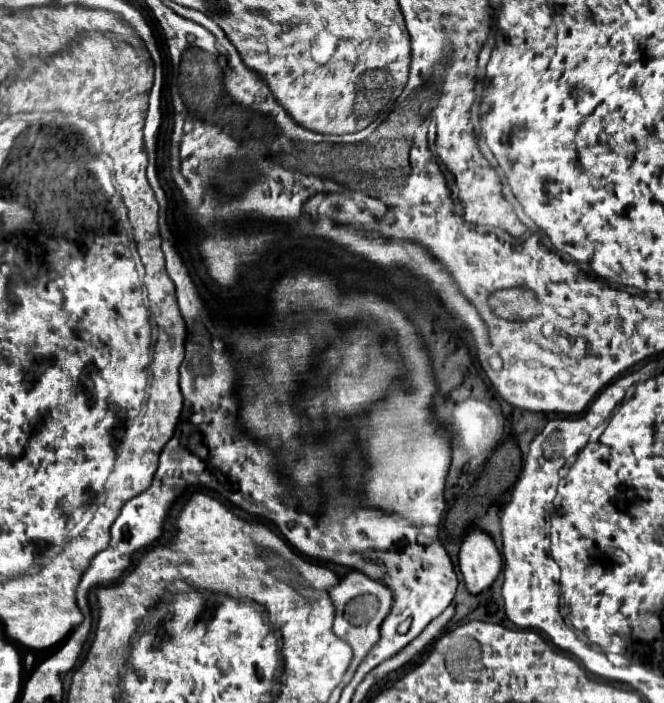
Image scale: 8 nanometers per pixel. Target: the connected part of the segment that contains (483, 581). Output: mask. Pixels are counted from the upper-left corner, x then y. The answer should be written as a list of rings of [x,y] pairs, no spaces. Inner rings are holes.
[[[475,529],[467,533],[459,551],[459,569],[471,595],[479,595],[493,585],[501,571],[501,555],[485,531]]]

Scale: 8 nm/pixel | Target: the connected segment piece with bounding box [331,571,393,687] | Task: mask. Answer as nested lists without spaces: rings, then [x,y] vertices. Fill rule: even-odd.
[[[351,571],[347,573],[341,583],[337,587],[331,589],[331,599],[335,603],[335,611],[337,611],[337,617],[335,617],[335,623],[333,623],[333,633],[341,639],[345,639],[351,647],[353,647],[353,661],[347,669],[347,673],[343,675],[341,679],[341,685],[345,687],[355,669],[361,665],[361,661],[365,659],[365,655],[375,647],[375,643],[379,641],[379,627],[381,623],[385,621],[385,617],[389,615],[391,611],[391,605],[393,605],[393,591],[383,585],[381,581],[375,581],[371,579],[369,575],[365,575],[363,571]]]

